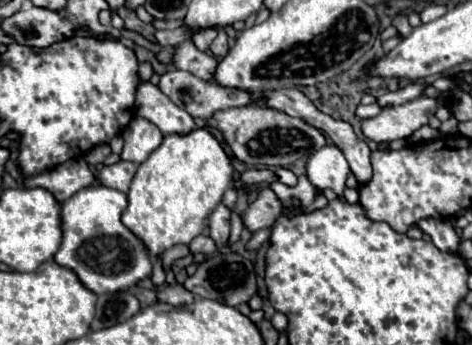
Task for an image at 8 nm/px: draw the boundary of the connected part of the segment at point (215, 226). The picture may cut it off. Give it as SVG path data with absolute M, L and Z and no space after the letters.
M219 203L209 219L211 239L217 243L217 247L227 245L227 237L229 237L229 229L231 229L229 217L231 217L231 209L227 209L223 203Z

